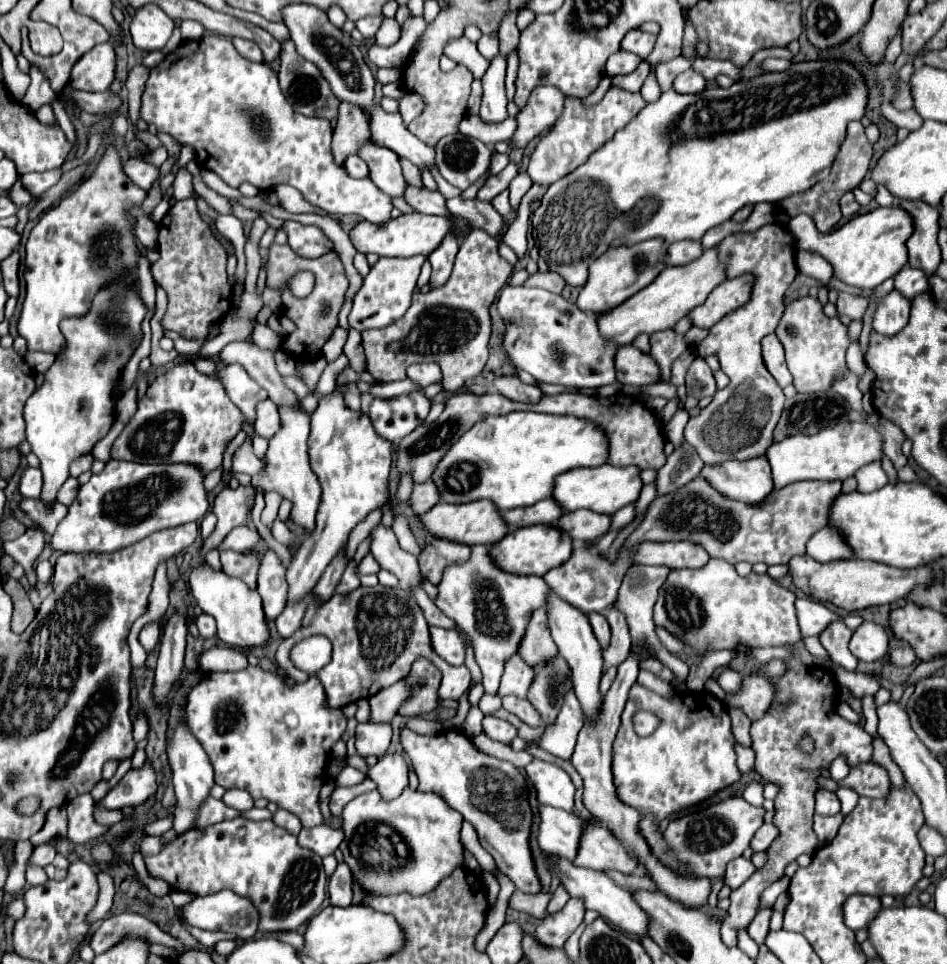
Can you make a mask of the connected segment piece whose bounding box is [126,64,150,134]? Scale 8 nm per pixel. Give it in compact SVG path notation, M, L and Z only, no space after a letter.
M138 64L132 68L128 80L126 80L126 88L128 88L128 115L129 119L133 123L134 133L136 134L138 129L136 127L136 119L139 118L139 110L141 107L141 96L144 92L144 84L150 76L150 68Z

